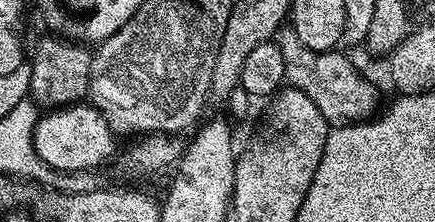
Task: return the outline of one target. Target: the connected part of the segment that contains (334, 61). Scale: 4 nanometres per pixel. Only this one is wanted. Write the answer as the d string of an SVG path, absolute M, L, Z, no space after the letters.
M293 31L286 32L280 32L277 37L281 55L285 55L286 84L292 89L305 91L305 95L317 103L321 115L325 115L329 123L366 121L380 108L379 93L374 83L366 81L345 54L340 51L318 53L305 47Z

